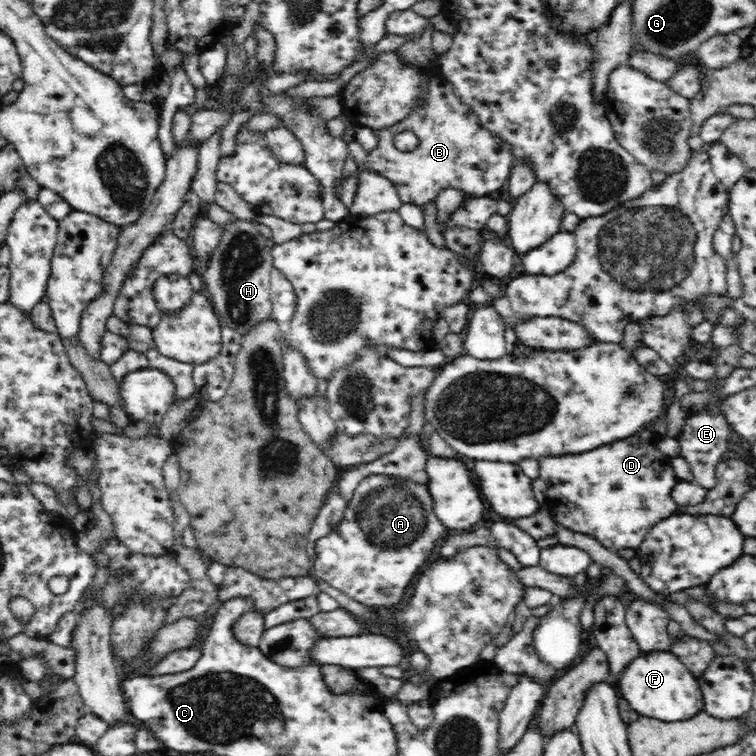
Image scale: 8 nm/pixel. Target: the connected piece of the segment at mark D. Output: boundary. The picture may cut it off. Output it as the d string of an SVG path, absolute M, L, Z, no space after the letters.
M639 430L638 434L623 437L622 440L605 444L579 455L564 455L539 459L540 478L547 482L546 498L554 501L551 513L556 522L562 526L592 535L602 543L604 548L617 552L622 548L637 549L650 528L660 520L674 514L678 505L674 503L671 492L679 478L671 465L672 458L666 458L654 444L660 440L648 430Z

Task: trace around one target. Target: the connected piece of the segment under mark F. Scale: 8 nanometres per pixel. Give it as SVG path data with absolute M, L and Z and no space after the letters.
M672 651L642 652L638 657L634 657L620 674L622 678L615 682L618 693L639 716L662 722L678 722L690 720L696 713L703 711L698 679Z

